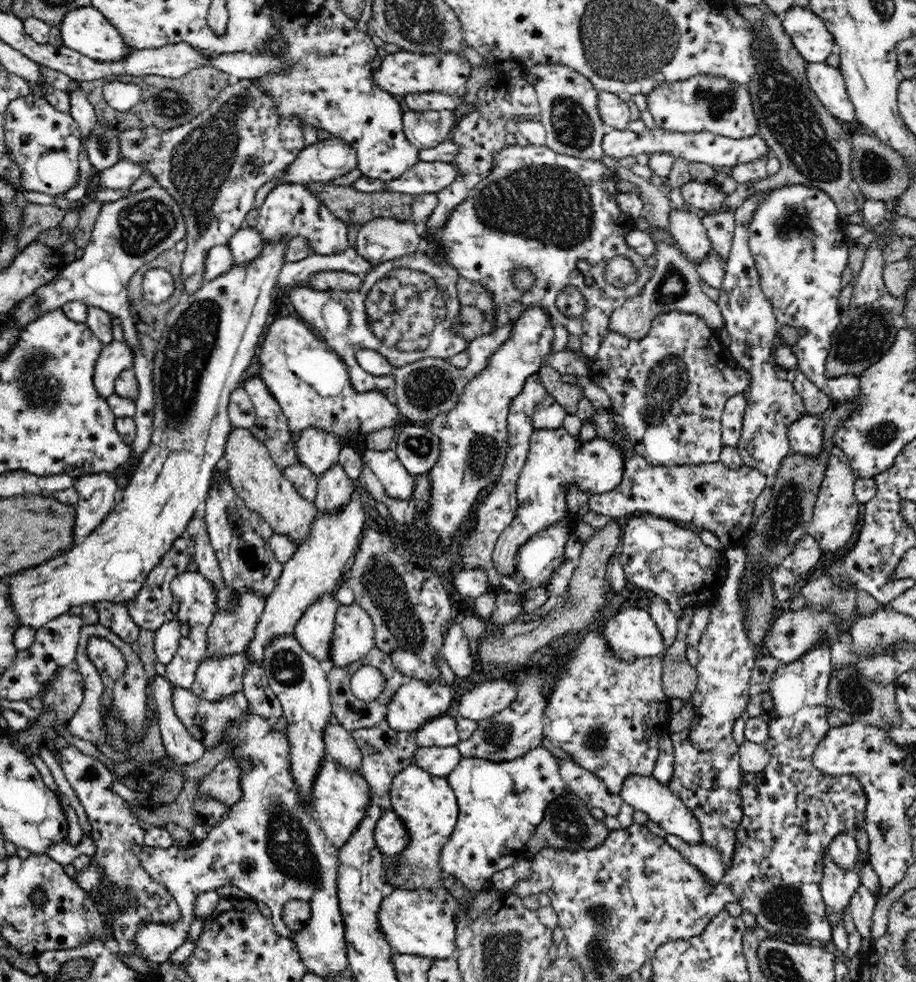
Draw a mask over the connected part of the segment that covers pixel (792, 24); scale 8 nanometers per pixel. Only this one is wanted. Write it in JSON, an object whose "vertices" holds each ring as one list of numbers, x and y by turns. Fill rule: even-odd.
{"vertices":[[792,6,782,24,797,51,808,63,824,63,834,50,833,34,809,6]]}

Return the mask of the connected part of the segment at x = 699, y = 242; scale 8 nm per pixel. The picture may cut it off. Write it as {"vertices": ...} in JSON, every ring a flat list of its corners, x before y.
{"vertices":[[670,210,669,232,683,255,693,264,700,264,708,252,711,242,701,218,684,210]]}

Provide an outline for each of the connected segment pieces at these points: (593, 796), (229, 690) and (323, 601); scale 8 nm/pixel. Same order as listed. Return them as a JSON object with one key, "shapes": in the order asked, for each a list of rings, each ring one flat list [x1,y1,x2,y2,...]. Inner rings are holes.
{"shapes":[[[557,758,559,773,569,791,574,792,592,808,599,808,606,816,618,816,623,799,608,790,603,781,593,772,582,768,574,760]],[[245,651,223,657,207,657,195,672,192,694,216,702,243,690,248,659]],[[334,593,323,594,302,613,293,632,302,648,324,666,329,662,338,604]]]}

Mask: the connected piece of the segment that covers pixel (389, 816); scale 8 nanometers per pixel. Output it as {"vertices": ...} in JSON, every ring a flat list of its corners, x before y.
{"vertices":[[394,810,384,812,378,820,374,840,378,851,387,858,400,854,410,844,406,825,400,821,400,817,394,813]]}

